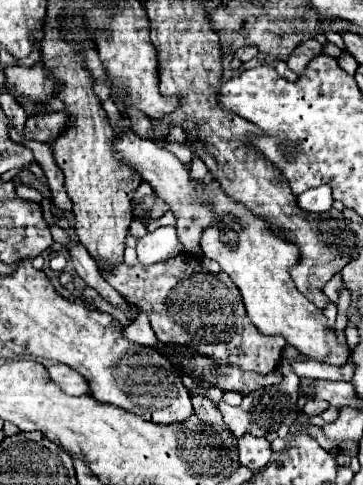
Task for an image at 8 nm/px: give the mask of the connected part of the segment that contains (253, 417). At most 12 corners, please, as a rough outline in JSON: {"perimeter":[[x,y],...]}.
{"perimeter":[[298,376],[240,406],[216,402],[236,438],[266,436],[298,416]]}

